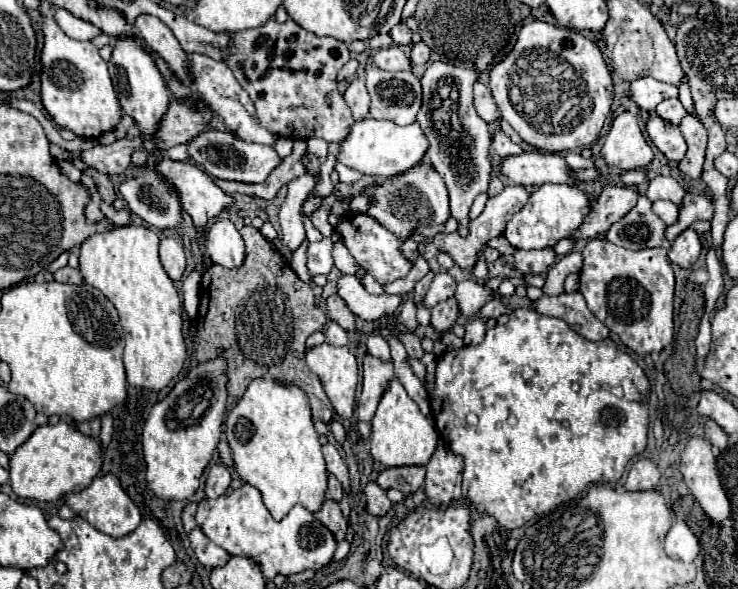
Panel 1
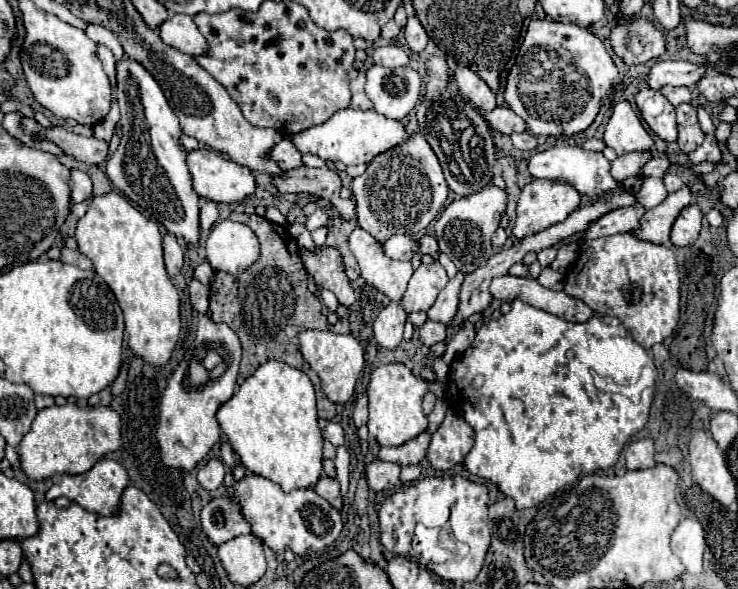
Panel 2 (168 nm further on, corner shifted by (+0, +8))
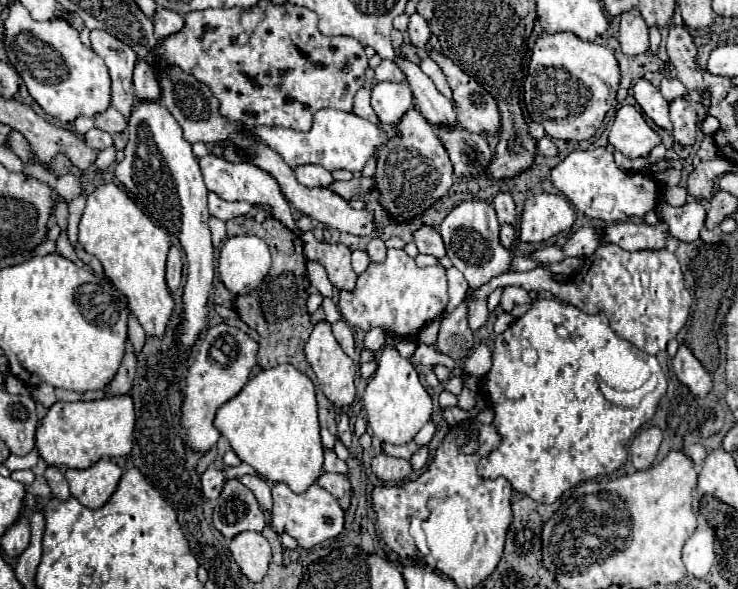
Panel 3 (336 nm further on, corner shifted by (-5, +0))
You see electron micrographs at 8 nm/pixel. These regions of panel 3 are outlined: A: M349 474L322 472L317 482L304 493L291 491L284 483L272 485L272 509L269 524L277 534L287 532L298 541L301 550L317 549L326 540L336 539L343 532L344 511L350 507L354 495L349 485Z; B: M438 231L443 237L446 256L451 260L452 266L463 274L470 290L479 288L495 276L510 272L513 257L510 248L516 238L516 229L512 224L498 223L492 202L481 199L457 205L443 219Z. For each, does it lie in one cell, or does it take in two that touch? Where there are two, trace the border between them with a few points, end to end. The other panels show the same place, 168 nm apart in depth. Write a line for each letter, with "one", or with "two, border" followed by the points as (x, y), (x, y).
A: two, border (316, 482), (331, 495), (344, 510)
B: two, border (500, 225), (499, 240), (509, 250)

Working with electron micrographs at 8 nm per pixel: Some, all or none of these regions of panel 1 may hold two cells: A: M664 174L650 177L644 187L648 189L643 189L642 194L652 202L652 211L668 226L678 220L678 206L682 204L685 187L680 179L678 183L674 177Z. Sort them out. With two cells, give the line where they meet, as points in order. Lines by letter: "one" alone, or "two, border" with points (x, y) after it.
A: two, border (652, 202), (659, 199), (671, 200), (677, 206)

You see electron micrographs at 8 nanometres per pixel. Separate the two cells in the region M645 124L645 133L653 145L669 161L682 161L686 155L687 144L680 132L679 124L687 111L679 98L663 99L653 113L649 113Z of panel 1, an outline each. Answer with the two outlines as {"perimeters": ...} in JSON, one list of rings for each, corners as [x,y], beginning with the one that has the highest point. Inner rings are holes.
{"perimeters":[[[[679,98],[663,99],[662,102],[656,106],[655,113],[660,115],[665,121],[673,123],[673,125],[679,125],[680,122],[682,122],[682,118],[687,115],[687,111]]],[[[649,113],[645,124],[645,133],[652,140],[653,145],[669,161],[682,161],[686,155],[687,144],[680,132],[679,125],[673,125],[669,121],[662,119],[657,113]]]]}

